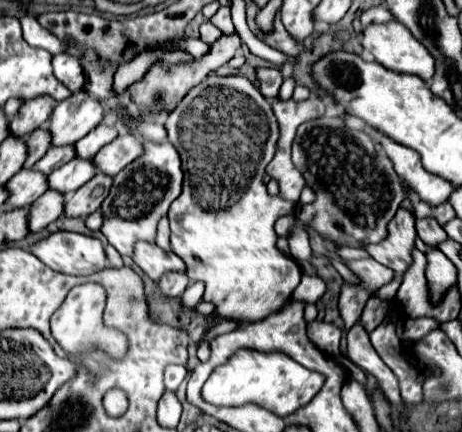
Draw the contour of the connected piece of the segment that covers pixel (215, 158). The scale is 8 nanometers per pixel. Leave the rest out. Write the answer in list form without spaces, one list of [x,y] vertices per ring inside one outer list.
[[[209,75],[203,83],[199,83],[197,87],[193,87],[183,99],[181,103],[169,113],[167,117],[167,133],[169,133],[169,141],[173,143],[173,147],[177,149],[177,153],[181,155],[181,165],[183,165],[183,173],[185,173],[185,181],[183,181],[183,193],[179,195],[179,199],[175,199],[171,203],[169,209],[169,223],[171,223],[171,247],[173,253],[177,253],[185,263],[187,263],[187,275],[189,279],[197,279],[205,283],[205,295],[203,301],[213,303],[215,305],[215,313],[223,319],[233,319],[241,325],[245,323],[255,323],[259,319],[265,319],[267,315],[281,311],[289,301],[291,301],[291,293],[295,291],[295,287],[301,281],[301,267],[297,265],[295,259],[291,259],[289,255],[283,255],[275,243],[277,243],[277,233],[273,229],[275,221],[283,215],[289,215],[295,211],[295,203],[289,203],[287,199],[283,199],[281,195],[269,195],[267,185],[263,183],[263,175],[265,175],[265,167],[269,165],[269,161],[273,159],[275,153],[275,143],[279,139],[279,125],[277,119],[273,115],[273,109],[269,105],[267,99],[263,99],[263,95],[259,95],[259,89],[253,87],[245,77],[219,77],[219,75]]]

